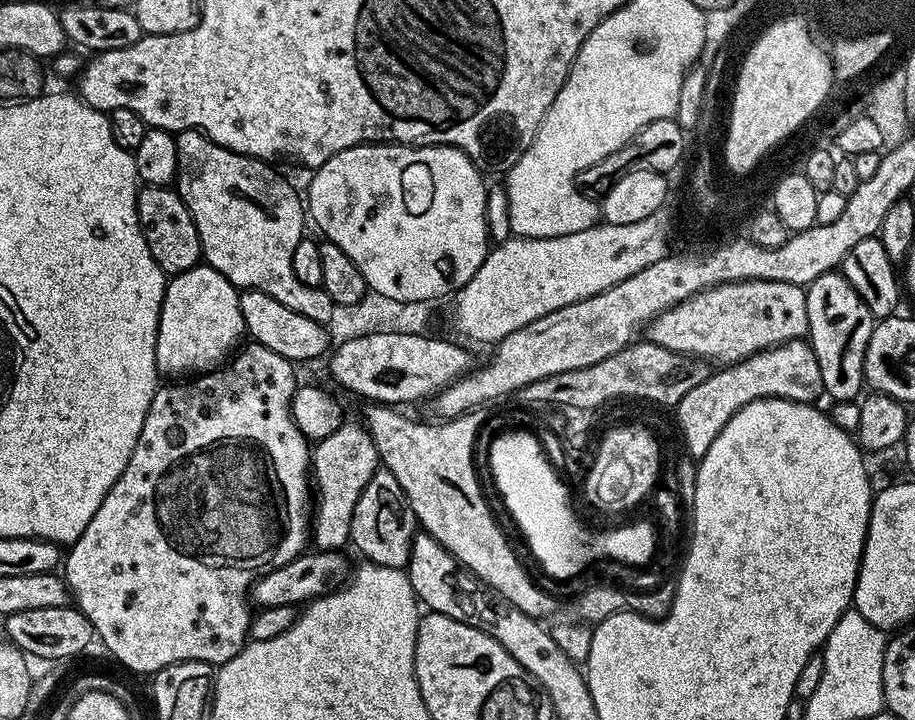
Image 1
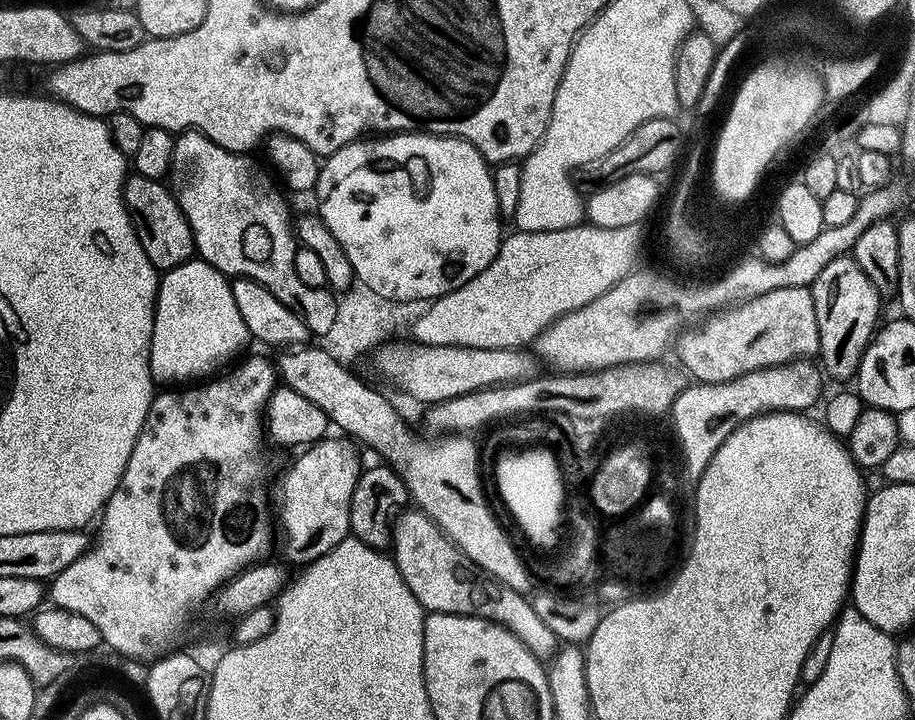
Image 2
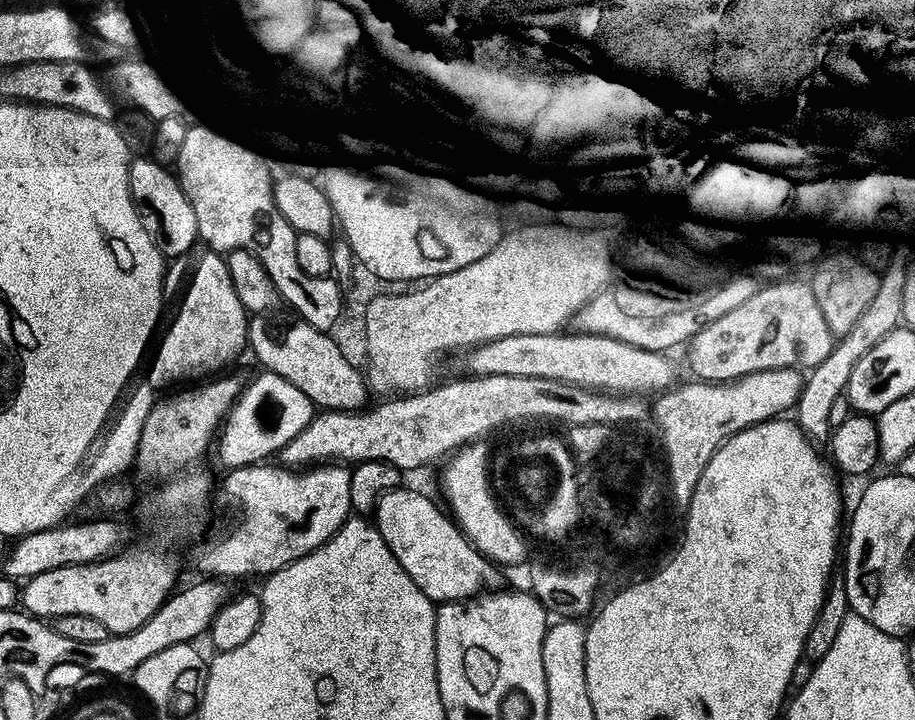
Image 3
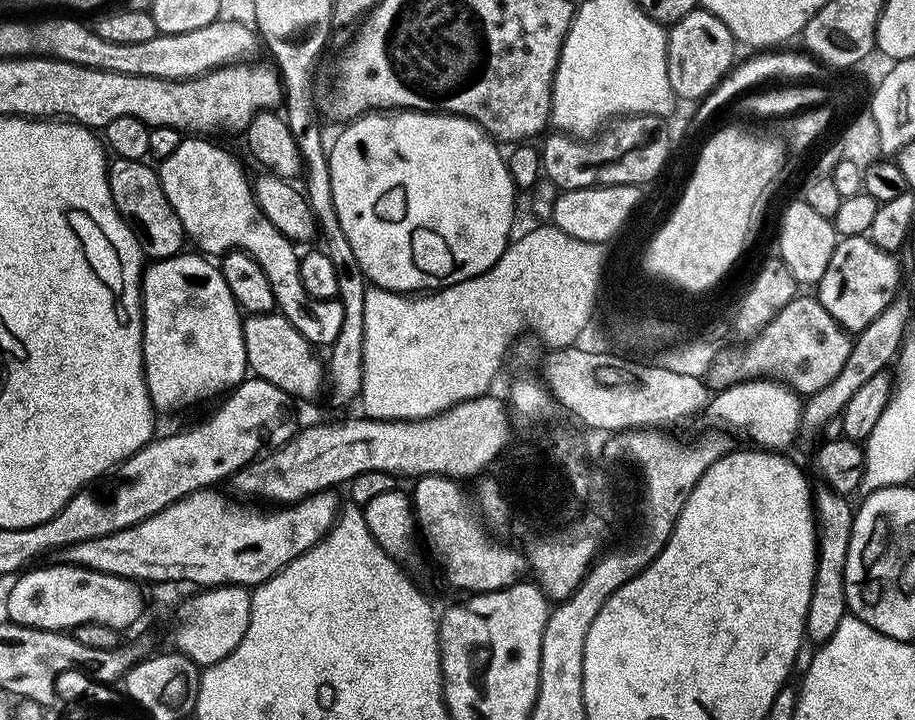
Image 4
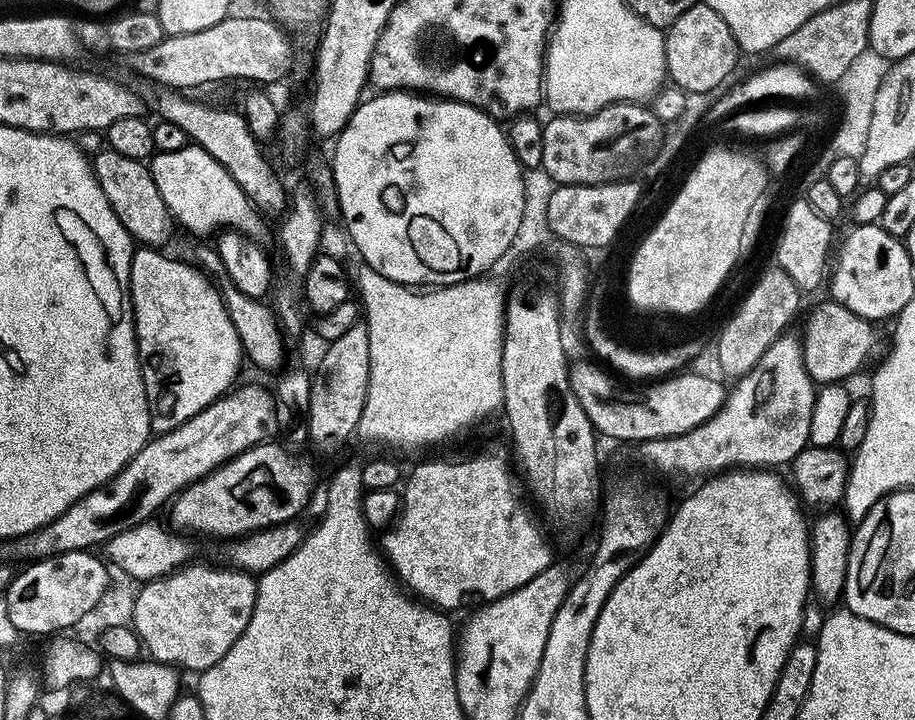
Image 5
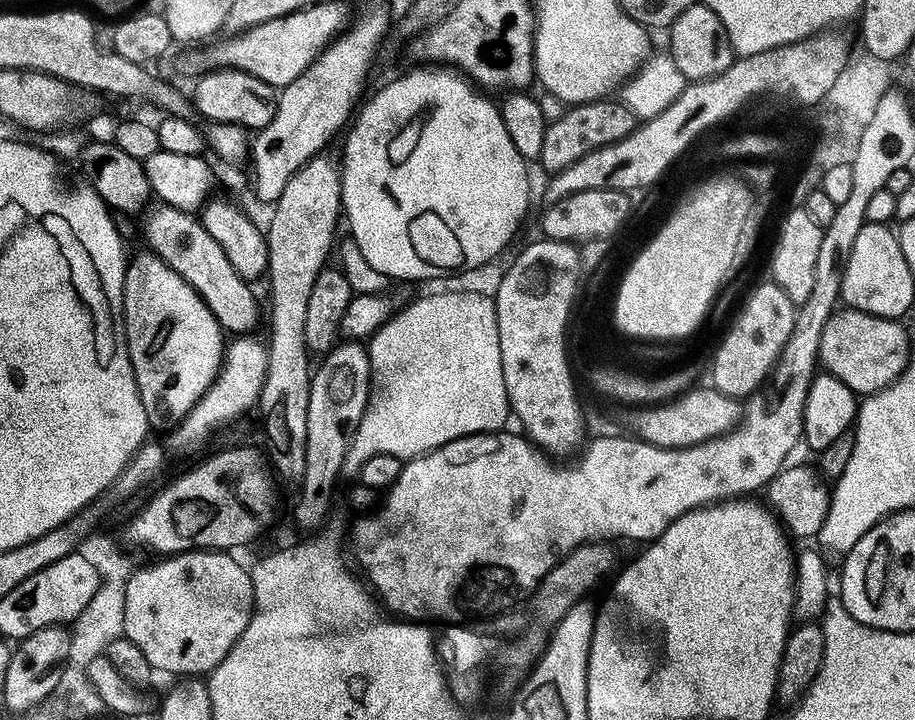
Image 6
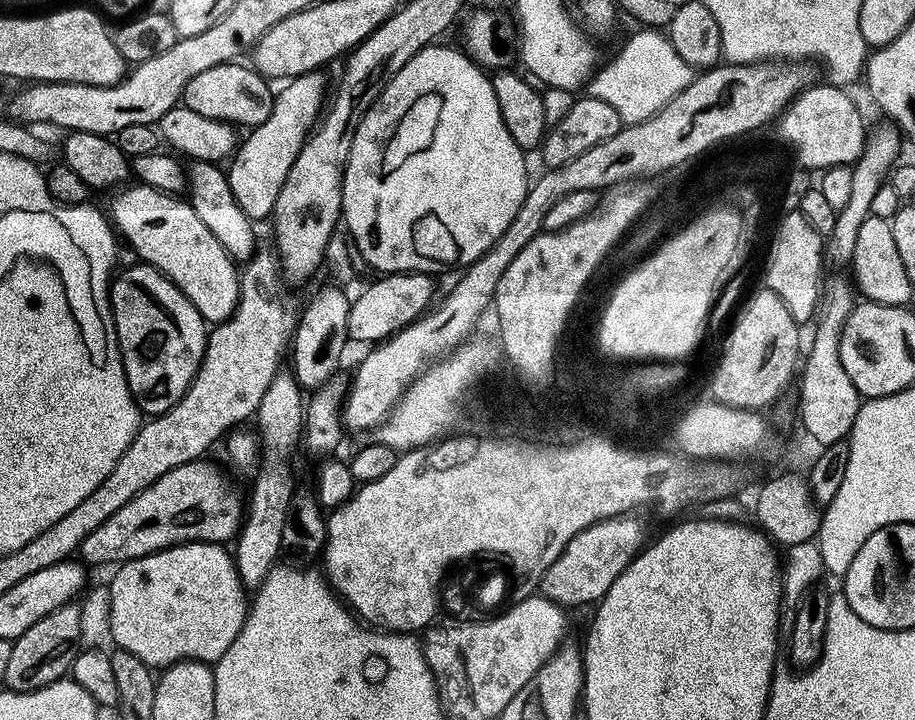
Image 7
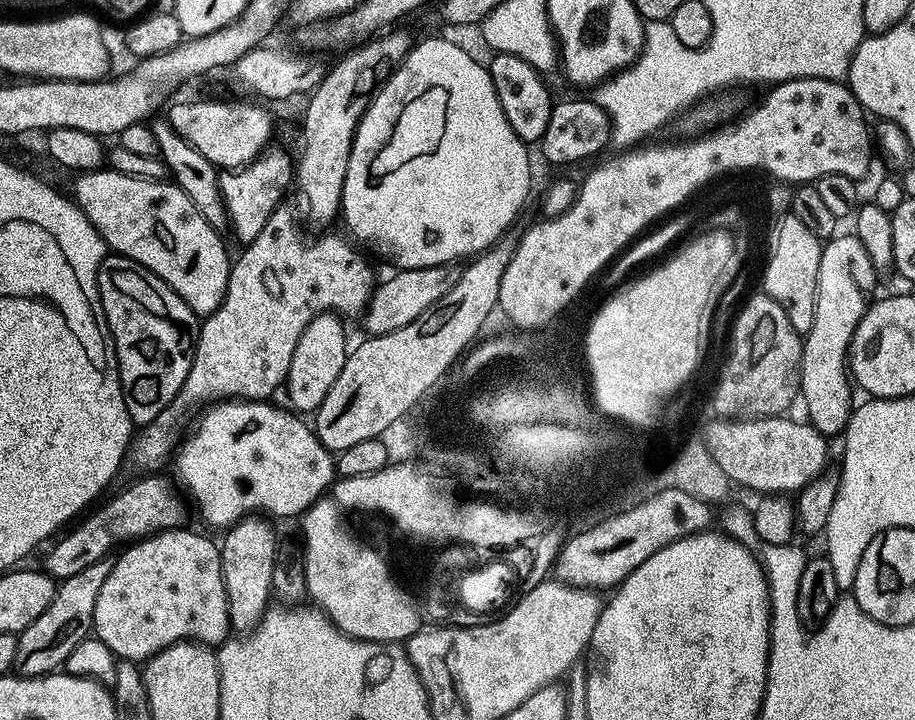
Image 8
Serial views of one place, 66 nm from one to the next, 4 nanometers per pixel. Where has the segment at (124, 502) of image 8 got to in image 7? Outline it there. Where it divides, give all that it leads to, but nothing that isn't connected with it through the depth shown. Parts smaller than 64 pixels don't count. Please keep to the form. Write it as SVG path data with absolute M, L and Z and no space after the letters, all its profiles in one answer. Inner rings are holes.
M201 458L178 466L130 498L122 510L110 514L110 518L106 518L94 534L84 539L78 551L79 559L88 566L119 566L126 560L161 552L164 548L173 548L175 544L206 542L227 545L235 541L246 515L245 501L240 501L231 482L206 461Z

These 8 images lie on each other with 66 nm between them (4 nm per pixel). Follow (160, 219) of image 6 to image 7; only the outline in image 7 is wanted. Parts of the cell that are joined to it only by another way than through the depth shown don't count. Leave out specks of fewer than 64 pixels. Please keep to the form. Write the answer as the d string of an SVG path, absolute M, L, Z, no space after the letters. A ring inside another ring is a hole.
M141 182L121 187L116 194L110 220L123 243L125 240L143 263L156 268L171 284L178 286L209 325L228 320L240 297L238 264L226 254L222 242L206 230L191 203Z

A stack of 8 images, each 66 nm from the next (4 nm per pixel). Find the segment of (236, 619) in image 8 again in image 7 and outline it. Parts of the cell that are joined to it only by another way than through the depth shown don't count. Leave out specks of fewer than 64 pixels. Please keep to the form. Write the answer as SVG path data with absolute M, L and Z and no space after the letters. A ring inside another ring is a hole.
M281 370L266 386L262 402L256 408L255 431L258 433L258 467L256 485L252 488L252 498L247 501L246 515L240 525L240 533L234 541L234 559L240 581L245 589L255 590L266 578L270 569L276 567L284 548L283 527L288 518L296 488L296 476L292 473L292 459L296 447L301 447L305 430L306 400L300 384L291 371Z

